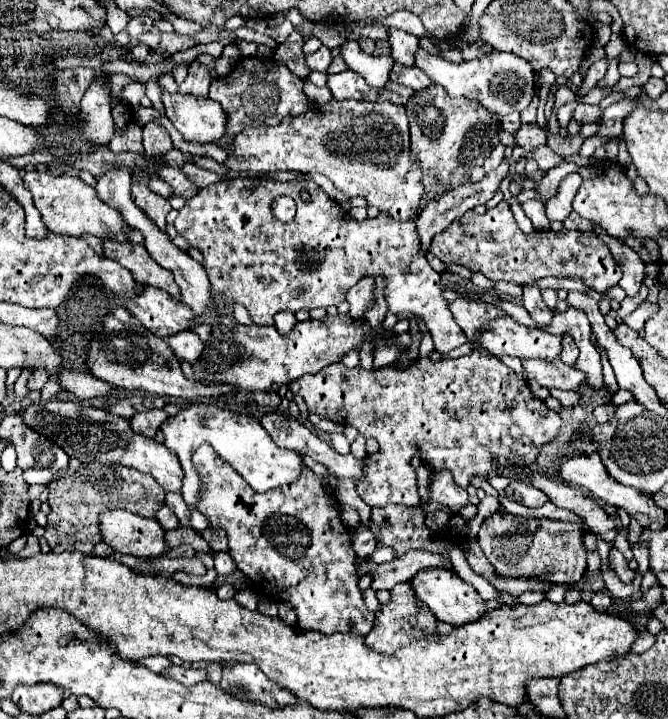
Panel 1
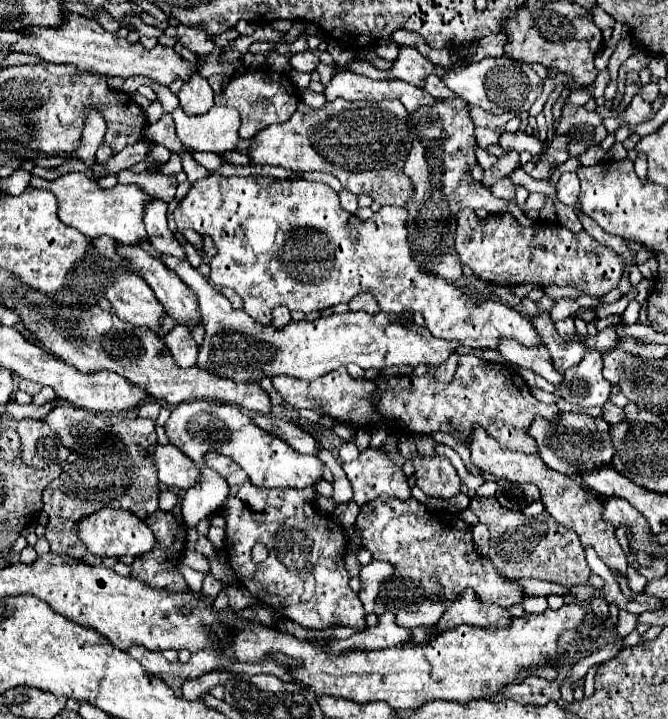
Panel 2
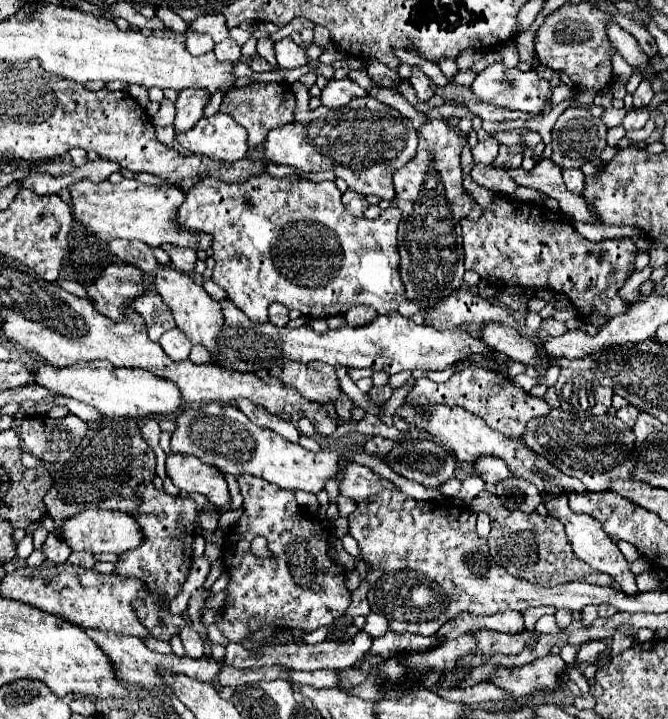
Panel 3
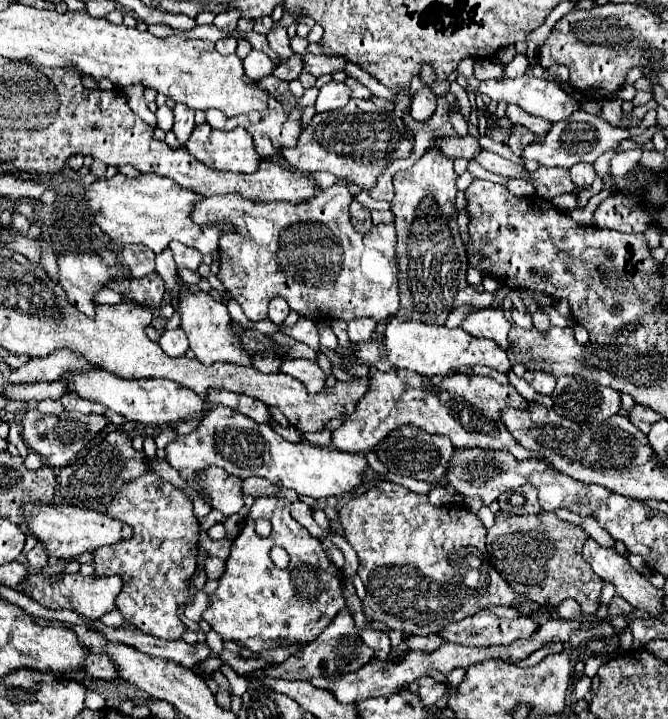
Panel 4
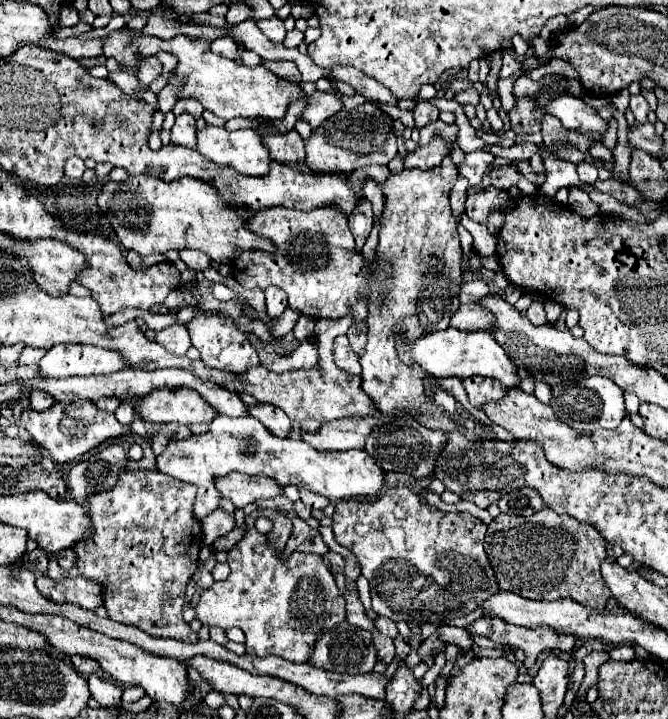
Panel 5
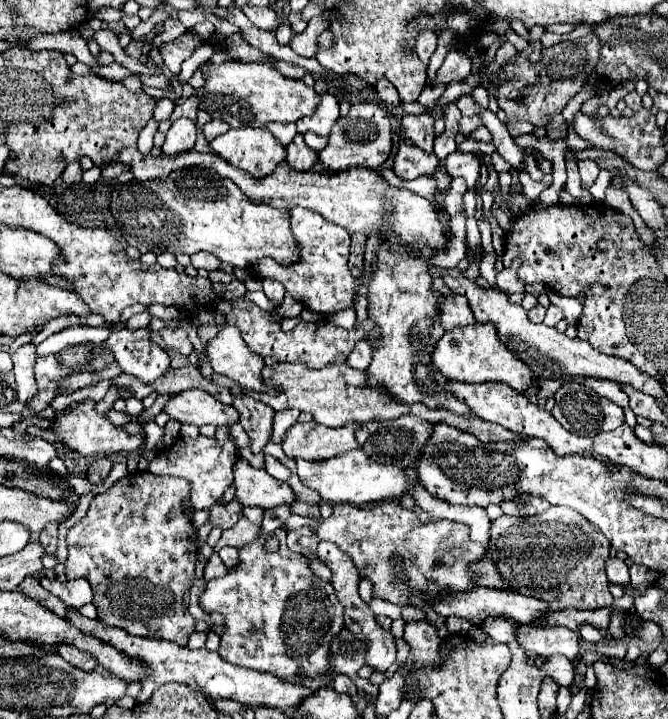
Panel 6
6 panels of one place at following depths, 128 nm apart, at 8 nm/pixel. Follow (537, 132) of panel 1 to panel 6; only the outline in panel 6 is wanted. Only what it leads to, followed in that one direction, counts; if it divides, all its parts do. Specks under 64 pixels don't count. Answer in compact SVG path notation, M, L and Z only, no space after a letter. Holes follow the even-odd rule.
M404 142L400 144L398 154L394 156L394 174L402 180L414 180L418 176L428 176L434 174L438 168L438 158L434 152L424 152L416 146L406 146Z

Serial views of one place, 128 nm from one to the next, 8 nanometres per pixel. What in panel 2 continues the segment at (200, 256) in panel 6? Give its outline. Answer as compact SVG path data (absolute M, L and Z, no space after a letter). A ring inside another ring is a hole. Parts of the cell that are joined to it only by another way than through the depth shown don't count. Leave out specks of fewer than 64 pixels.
M150 200L144 206L144 224L146 224L150 244L162 254L184 258L184 250L180 242L176 240L176 236L166 224L166 212L168 212L168 204L162 200Z

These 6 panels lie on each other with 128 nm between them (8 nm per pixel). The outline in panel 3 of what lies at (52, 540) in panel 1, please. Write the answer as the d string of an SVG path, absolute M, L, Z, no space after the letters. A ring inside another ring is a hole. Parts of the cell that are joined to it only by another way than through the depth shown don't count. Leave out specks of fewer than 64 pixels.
M108 422L86 446L82 446L72 460L58 466L52 476L52 488L44 496L48 514L54 520L54 534L60 536L64 518L74 516L86 508L116 508L132 510L140 506L136 494L140 484L148 484L156 476L156 454L140 434L136 422Z

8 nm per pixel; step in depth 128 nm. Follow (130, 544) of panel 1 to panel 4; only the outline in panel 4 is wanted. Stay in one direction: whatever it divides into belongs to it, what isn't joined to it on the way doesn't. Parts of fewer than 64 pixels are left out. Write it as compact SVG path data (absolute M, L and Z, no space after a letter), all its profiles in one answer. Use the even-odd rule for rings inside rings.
M26 504L26 524L30 528L30 532L36 534L38 540L44 542L46 552L50 556L56 558L76 558L86 550L98 550L102 546L110 546L110 544L118 544L122 540L130 540L132 538L132 528L120 520L112 520L108 514L104 512L96 512L96 510L86 510L86 508L78 508L78 506L66 506L66 504Z

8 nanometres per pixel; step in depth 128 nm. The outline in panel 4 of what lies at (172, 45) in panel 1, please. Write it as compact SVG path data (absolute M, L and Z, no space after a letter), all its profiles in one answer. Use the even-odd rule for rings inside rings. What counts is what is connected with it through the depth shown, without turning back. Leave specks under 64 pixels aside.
M226 10L226 12L222 12L222 14L218 14L216 18L214 18L214 26L216 28L220 28L220 30L228 30L228 32L232 32L232 30L236 30L236 22L238 22L238 18L240 18L240 12L238 10Z

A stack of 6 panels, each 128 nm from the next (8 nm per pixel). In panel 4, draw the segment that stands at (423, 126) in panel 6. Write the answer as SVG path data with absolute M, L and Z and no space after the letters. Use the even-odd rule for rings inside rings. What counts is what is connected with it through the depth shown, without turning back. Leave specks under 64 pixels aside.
M424 86L422 90L418 90L412 98L412 106L410 106L410 114L416 120L426 120L432 116L432 112L436 110L436 94Z

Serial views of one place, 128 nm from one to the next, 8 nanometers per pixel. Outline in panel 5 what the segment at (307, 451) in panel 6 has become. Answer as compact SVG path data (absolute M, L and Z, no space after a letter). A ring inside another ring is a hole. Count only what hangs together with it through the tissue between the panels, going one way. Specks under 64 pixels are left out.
M446 158L440 166L430 168L430 170L418 170L418 168L404 168L398 174L390 174L388 180L384 182L384 196L386 196L386 206L384 206L384 220L382 220L382 230L380 230L380 242L376 248L376 258L380 260L390 260L394 278L392 278L392 288L386 298L380 298L380 288L372 290L372 308L366 320L368 326L368 344L366 352L360 356L362 364L362 390L370 396L374 402L376 410L380 412L378 416L366 416L366 418L340 418L332 422L324 422L322 428L314 434L302 432L302 440L312 444L316 450L364 450L366 438L370 436L372 428L378 426L380 422L388 422L396 418L396 410L406 412L406 416L412 416L420 424L428 426L430 430L442 430L442 432L464 432L468 440L514 440L504 428L496 426L482 410L474 408L466 392L462 388L462 382L456 378L444 378L440 382L426 382L428 374L420 372L420 368L408 368L404 362L398 360L394 340L392 336L396 332L404 332L408 340L416 340L416 336L424 336L424 332L432 330L444 330L448 328L450 318L456 314L460 308L460 286L462 286L462 248L458 242L458 232L456 232L456 218L450 208L450 190L458 178L458 168L452 164L450 158Z

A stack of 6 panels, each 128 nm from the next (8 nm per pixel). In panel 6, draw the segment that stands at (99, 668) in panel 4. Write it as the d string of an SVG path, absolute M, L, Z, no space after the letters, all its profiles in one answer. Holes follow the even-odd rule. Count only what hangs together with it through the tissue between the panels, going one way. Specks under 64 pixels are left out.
M61 644L58 647L58 653L64 660L68 660L70 664L74 664L76 668L84 668L86 672L92 672L98 666L98 662L96 662L94 656L90 656L88 652L82 652L70 644Z

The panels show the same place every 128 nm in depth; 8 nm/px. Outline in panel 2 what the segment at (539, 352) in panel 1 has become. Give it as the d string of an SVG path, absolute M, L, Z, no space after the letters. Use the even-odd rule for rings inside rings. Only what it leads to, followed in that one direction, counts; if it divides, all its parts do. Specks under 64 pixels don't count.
M212 174L196 180L174 210L178 230L194 230L212 238L216 254L210 258L210 282L214 288L232 288L244 300L244 312L258 324L270 324L272 310L286 306L304 314L312 310L332 308L340 302L350 302L360 290L368 290L388 314L422 312L428 330L436 338L458 340L468 348L498 350L500 340L512 338L526 348L544 346L538 332L532 328L528 316L516 308L496 300L468 302L460 288L420 268L414 260L414 250L408 244L408 212L396 206L382 206L372 218L360 220L358 216L340 208L338 194L322 184L310 180L276 180L270 176L220 176Z

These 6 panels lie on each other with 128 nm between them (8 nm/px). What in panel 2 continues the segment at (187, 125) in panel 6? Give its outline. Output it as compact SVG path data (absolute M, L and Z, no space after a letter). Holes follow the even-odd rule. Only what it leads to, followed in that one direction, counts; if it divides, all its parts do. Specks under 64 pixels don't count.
M192 74L188 82L178 92L180 104L188 114L204 114L214 106L214 92L206 78L200 74Z

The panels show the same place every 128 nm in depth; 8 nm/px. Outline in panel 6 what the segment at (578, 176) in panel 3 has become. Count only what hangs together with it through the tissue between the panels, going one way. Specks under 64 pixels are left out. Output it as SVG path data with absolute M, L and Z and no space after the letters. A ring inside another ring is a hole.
M582 160L582 162L578 162L578 168L580 168L580 178L582 178L582 188L588 190L594 184L600 168L594 160Z

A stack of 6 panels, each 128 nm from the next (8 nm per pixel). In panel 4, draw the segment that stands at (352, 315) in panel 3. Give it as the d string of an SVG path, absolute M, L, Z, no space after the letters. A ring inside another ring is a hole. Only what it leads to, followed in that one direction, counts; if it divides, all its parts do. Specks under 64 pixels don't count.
M356 318L352 322L348 322L348 336L350 342L358 342L358 340L370 340L374 336L376 330L376 320L374 318Z

